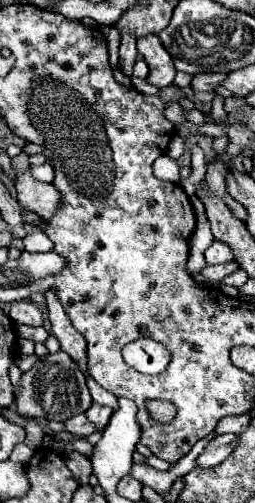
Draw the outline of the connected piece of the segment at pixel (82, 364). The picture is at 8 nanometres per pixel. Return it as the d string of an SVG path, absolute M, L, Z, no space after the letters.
M47 294L47 308L49 308L49 320L53 336L59 340L61 350L75 360L75 364L81 368L81 372L87 372L87 344L85 338L71 326L63 306L59 304L55 294Z

